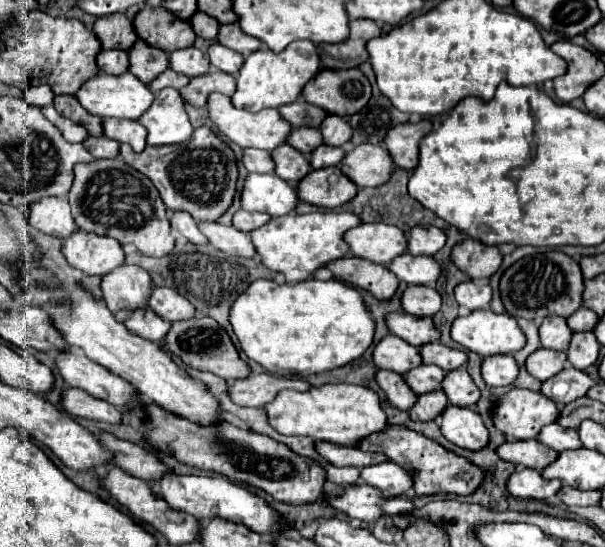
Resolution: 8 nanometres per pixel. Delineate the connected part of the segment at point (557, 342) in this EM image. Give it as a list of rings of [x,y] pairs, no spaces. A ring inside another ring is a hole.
[[[546,317],[540,323],[540,339],[542,347],[554,349],[554,351],[568,351],[570,341],[572,341],[572,329],[568,327],[564,317]]]

